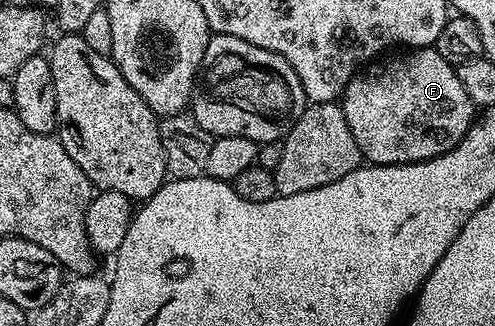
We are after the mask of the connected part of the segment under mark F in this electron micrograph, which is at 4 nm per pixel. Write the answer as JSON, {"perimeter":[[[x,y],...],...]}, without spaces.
{"perimeter":[[[419,47],[407,52],[402,56],[398,56],[392,60],[388,60],[378,66],[371,65],[362,73],[355,75],[350,79],[349,84],[343,90],[340,99],[342,111],[345,114],[345,120],[348,121],[348,128],[352,131],[352,136],[356,139],[356,144],[360,148],[363,157],[371,165],[402,165],[404,163],[424,162],[428,159],[442,155],[446,151],[450,151],[452,147],[467,134],[476,118],[476,108],[468,97],[468,92],[464,92],[464,86],[460,83],[457,69],[448,64],[438,50],[433,47]]]}

